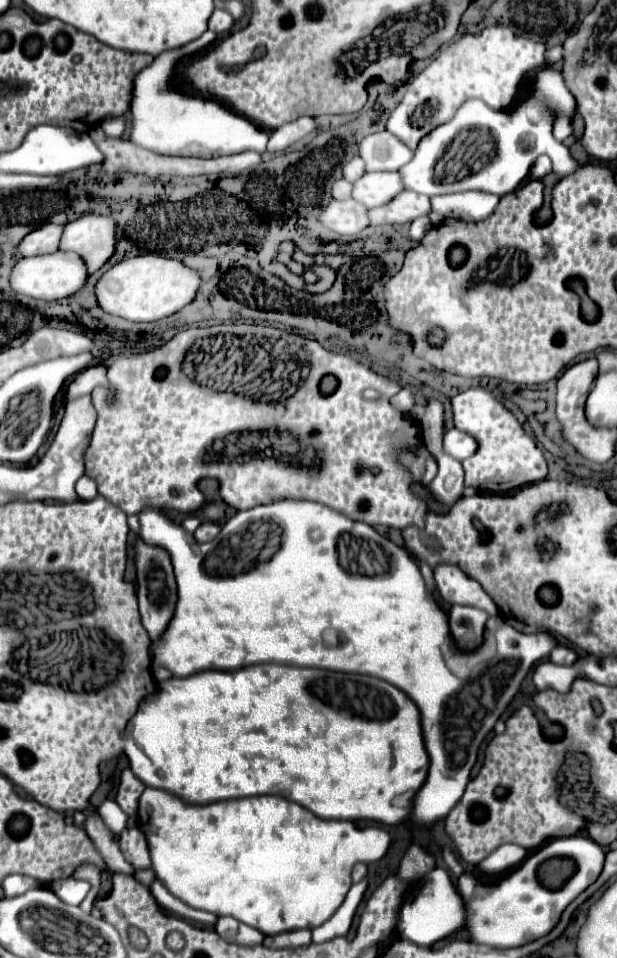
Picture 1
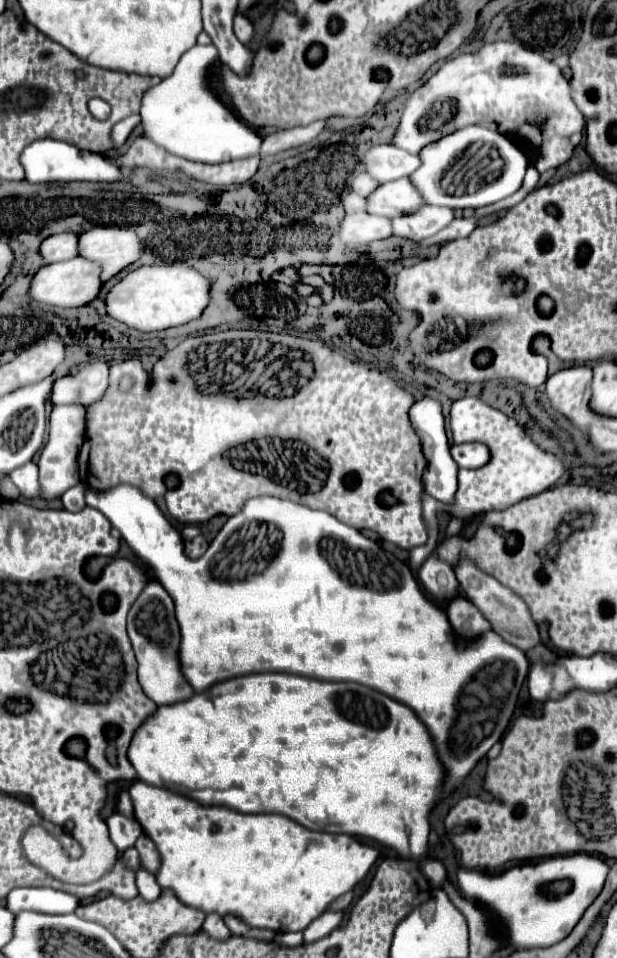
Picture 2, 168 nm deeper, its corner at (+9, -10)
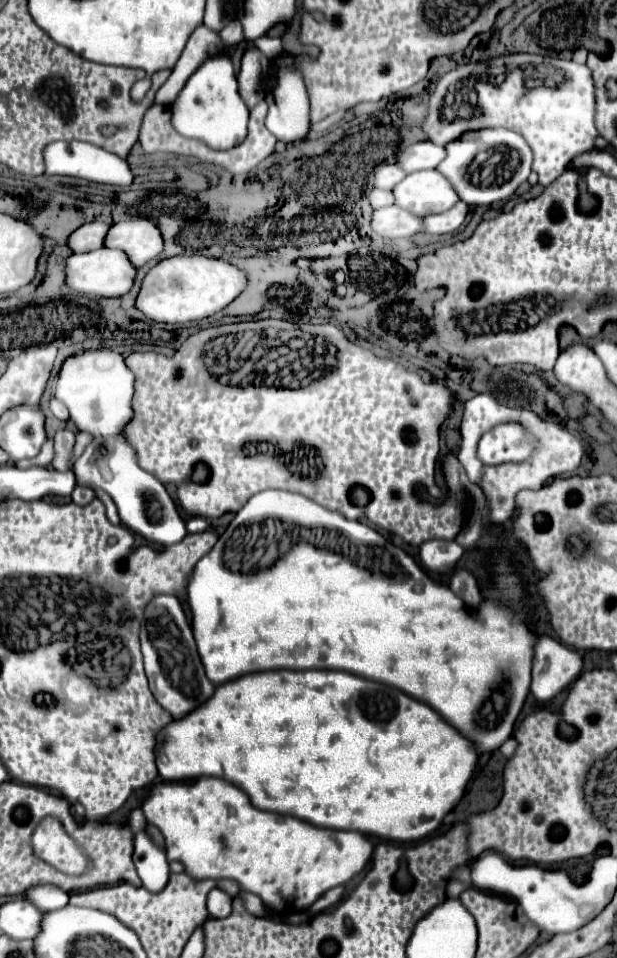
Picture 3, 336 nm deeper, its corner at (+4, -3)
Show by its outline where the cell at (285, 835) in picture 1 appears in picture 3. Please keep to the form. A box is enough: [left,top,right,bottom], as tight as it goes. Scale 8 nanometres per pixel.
[141,777,373,911]

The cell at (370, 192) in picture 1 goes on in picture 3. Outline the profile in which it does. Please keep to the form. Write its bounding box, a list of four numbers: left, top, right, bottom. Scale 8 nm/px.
[395,171,459,217]

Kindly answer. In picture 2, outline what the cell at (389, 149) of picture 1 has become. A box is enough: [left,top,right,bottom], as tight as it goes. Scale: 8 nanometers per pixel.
[362,144,420,184]

